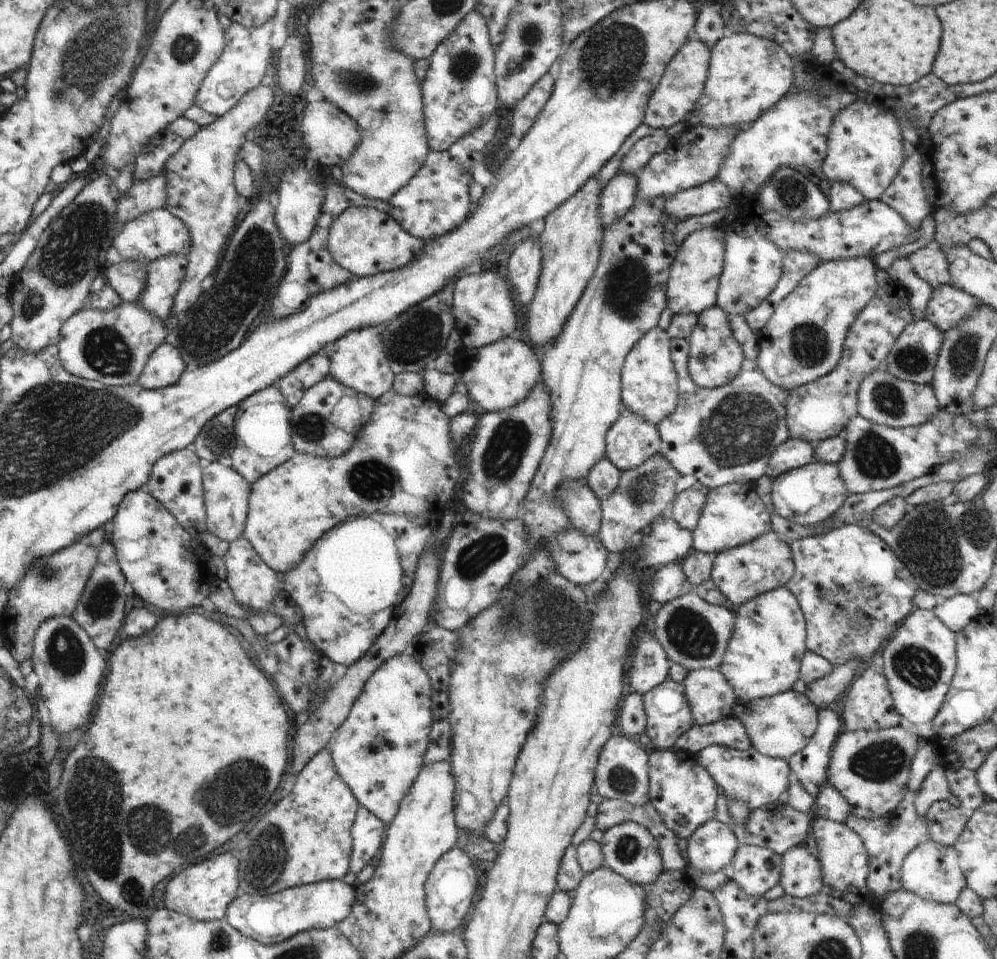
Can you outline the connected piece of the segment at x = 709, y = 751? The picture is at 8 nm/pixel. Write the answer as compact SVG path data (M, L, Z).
M713 745L700 750L695 757L698 764L706 768L708 774L715 780L716 785L722 788L722 792L728 796L729 800L742 800L752 811L786 798L791 784L789 774L792 772L787 760L764 756L754 746L740 751Z

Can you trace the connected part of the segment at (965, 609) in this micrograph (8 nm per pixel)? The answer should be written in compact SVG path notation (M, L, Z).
M959 594L941 600L932 612L949 630L956 634L980 615L981 611L978 609L975 599L975 596Z

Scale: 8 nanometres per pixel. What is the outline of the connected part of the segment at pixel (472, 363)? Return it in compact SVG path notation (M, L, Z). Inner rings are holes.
M516 335L481 348L462 348L456 353L457 372L462 376L470 400L479 404L486 412L502 412L524 402L534 384L541 381L543 356Z

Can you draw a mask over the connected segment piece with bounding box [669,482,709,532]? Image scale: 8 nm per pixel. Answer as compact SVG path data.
M697 482L683 492L678 493L671 503L672 514L669 518L672 518L680 528L684 528L688 532L694 531L700 519L700 512L706 504L708 490Z

